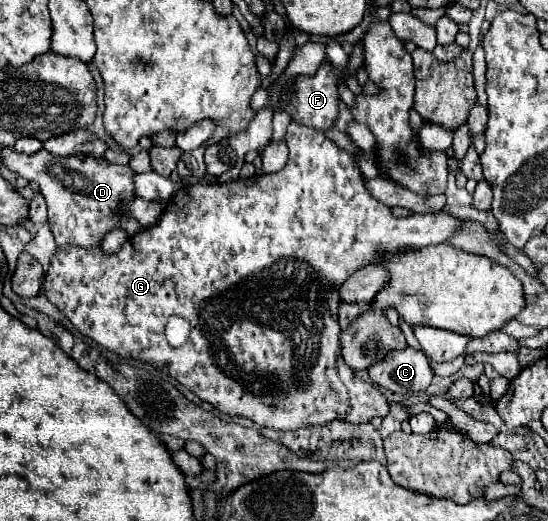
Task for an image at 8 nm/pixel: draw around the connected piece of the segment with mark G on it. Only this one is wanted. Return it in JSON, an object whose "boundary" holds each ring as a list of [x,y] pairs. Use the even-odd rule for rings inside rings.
{"boundary":[[[288,125],[288,133],[284,141],[290,149],[290,159],[282,171],[270,173],[270,175],[256,175],[248,179],[236,179],[230,183],[186,185],[168,201],[164,215],[154,227],[142,229],[138,235],[130,237],[122,245],[122,249],[114,255],[104,255],[100,247],[94,247],[94,249],[60,247],[54,255],[54,261],[50,263],[44,289],[48,299],[54,305],[58,305],[58,309],[74,323],[74,327],[80,333],[88,335],[90,339],[94,339],[108,351],[118,353],[120,357],[132,357],[132,359],[158,363],[166,367],[172,365],[172,377],[184,387],[188,387],[190,391],[194,391],[202,401],[212,403],[220,413],[242,415],[252,419],[260,427],[270,427],[278,431],[294,431],[306,425],[324,425],[334,419],[348,419],[348,417],[350,417],[350,423],[368,423],[376,415],[386,417],[390,413],[390,403],[378,385],[356,377],[356,373],[342,361],[342,345],[340,345],[342,327],[338,325],[338,307],[340,307],[338,287],[354,271],[358,271],[364,265],[382,261],[384,255],[394,255],[394,253],[398,255],[408,249],[416,251],[428,245],[444,243],[456,231],[456,227],[462,225],[462,219],[450,217],[446,213],[416,213],[410,217],[396,217],[392,215],[392,209],[388,205],[376,201],[366,189],[366,179],[358,169],[356,157],[340,149],[324,133],[318,133],[316,129],[306,129],[304,125]],[[172,315],[184,317],[192,327],[190,337],[182,347],[170,347],[164,335],[168,317]]]}

